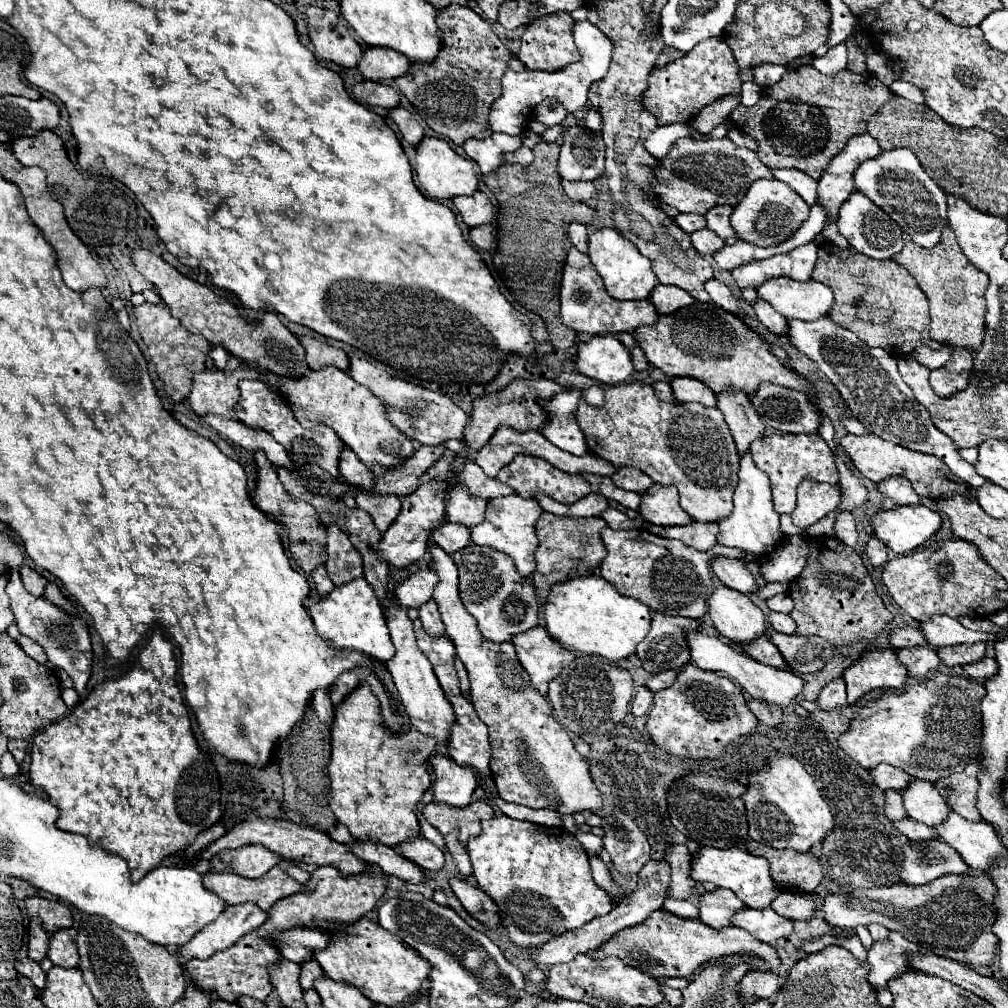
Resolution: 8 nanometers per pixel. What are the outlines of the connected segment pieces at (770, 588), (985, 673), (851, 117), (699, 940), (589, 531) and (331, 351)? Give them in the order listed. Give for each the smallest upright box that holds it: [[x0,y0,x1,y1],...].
[[759,582,791,598],[963,654,997,678],[731,66,891,180],[589,910,781,978],[531,512,607,604],[299,338,349,370]]

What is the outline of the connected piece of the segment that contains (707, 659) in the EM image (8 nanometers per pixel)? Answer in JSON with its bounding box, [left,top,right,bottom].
[687,632,805,708]

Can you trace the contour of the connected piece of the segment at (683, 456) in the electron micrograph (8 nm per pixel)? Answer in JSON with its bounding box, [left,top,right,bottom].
[577,382,739,522]

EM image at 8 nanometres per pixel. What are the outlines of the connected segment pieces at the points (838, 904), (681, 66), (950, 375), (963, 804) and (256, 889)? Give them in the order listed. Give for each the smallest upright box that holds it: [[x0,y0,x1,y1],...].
[[821,872,999,966],[641,38,741,124],[931,346,973,396],[933,762,983,822],[203,866,305,910]]

